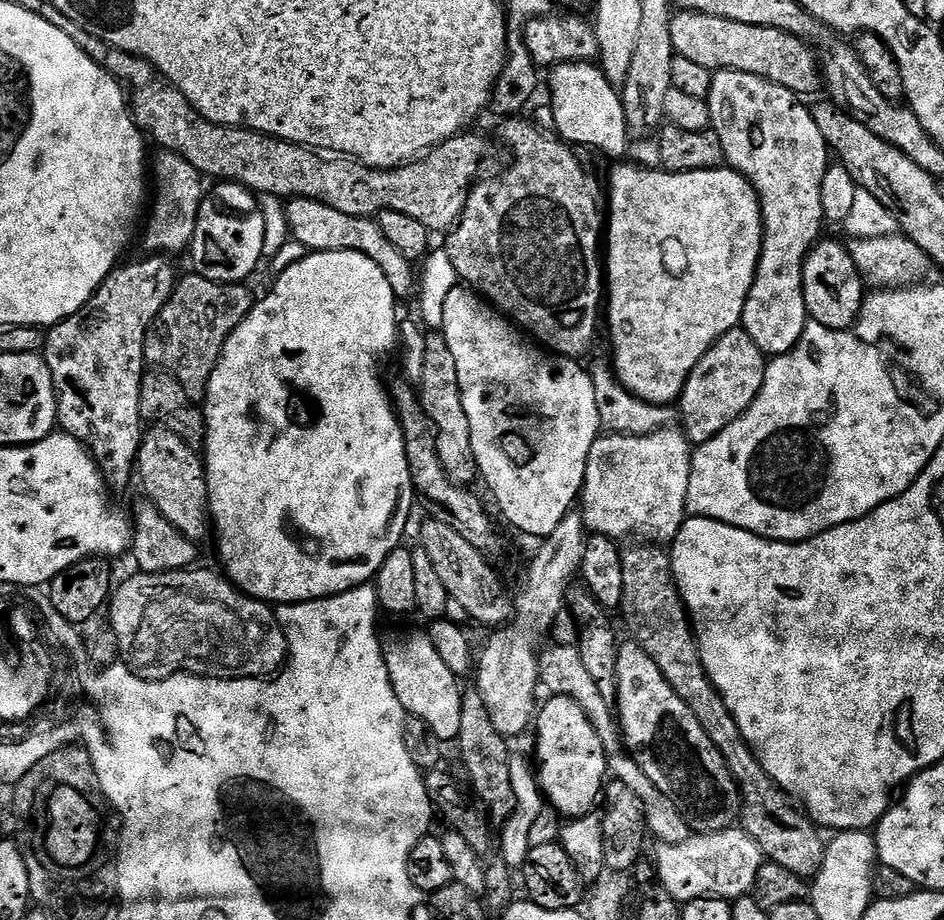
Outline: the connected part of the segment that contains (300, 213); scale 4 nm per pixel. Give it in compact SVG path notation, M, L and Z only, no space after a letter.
M306 196L289 199L286 204L286 216L291 239L302 242L302 246L306 246L309 252L362 252L384 271L397 297L404 298L411 292L413 295L413 261L394 248L390 238L382 232L375 219L344 214L342 210L336 210L334 206L322 200L311 200Z

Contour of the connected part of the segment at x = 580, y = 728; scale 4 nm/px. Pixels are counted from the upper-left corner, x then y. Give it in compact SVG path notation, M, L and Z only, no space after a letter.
M549 695L547 699L548 701L546 701L545 704L543 701L542 707L539 709L538 715L534 721L534 733L536 732L536 762L534 758L534 764L536 768L537 766L540 767L540 774L538 773L540 789L546 797L547 803L551 805L551 807L556 808L561 817L575 818L577 816L587 816L593 811L593 809L595 809L592 807L595 806L596 799L598 799L599 796L601 799L602 793L605 791L606 781L609 779L610 776L608 770L608 755L604 752L604 747L602 746L602 742L600 741L600 736L596 733L595 726L592 725L592 719L588 717L588 715L586 714L586 710L580 705L579 702L577 702L577 700L572 700L569 696L554 695Z

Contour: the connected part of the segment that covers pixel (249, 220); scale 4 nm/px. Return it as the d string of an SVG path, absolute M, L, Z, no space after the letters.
M220 182L205 195L198 210L198 222L190 245L192 264L199 275L219 284L239 284L265 259L262 242L266 222L257 193L235 182Z

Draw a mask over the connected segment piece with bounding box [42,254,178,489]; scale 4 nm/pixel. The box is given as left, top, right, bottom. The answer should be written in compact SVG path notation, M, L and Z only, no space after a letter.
M148 254L145 257L145 260L136 260L133 264L124 262L113 268L78 314L47 329L42 349L44 361L52 372L59 427L84 443L96 457L113 489L126 487L132 476L134 480L140 442L146 431L146 420L140 411L140 383L146 375L144 343L148 329L158 318L162 306L166 306L178 279L178 271L167 255Z

